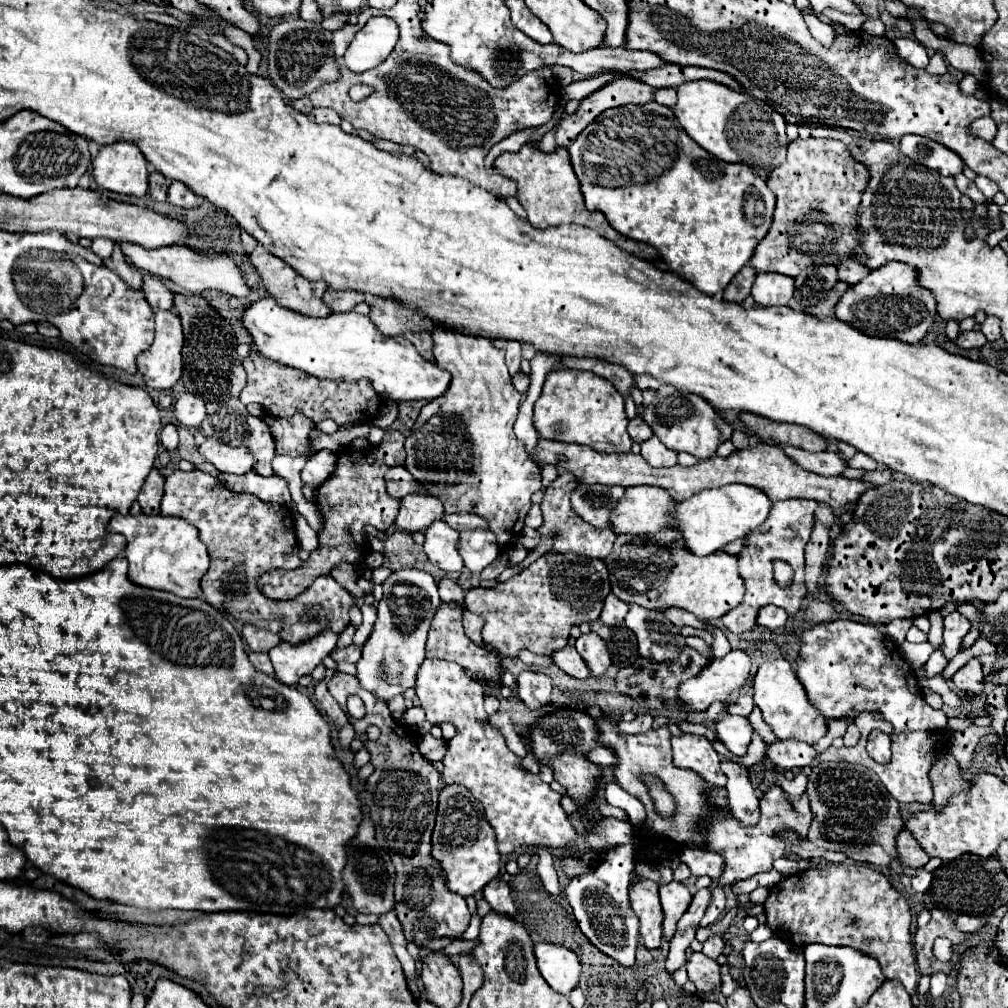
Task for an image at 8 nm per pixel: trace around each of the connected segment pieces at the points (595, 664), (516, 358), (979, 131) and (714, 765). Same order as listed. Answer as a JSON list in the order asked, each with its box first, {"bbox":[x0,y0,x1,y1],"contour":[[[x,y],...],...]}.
[{"bbox":[575,632,611,676],"contour":[[[595,632],[581,634],[577,638],[575,648],[583,656],[583,660],[587,662],[587,666],[591,668],[593,676],[603,674],[607,670],[607,666],[611,664],[611,658],[609,658],[609,652],[605,648],[605,642],[599,640],[599,634],[595,634]]]},{"bbox":[493,340,521,376],"contour":[[[495,340],[493,342],[497,348],[503,348],[507,352],[507,366],[509,374],[515,376],[519,372],[519,362],[521,362],[521,344],[519,342],[509,342],[509,340]]]},{"bbox":[969,116,997,142],"contour":[[[991,116],[977,118],[977,120],[973,120],[973,122],[971,122],[969,132],[971,132],[973,136],[977,136],[977,138],[983,138],[983,140],[991,142],[991,140],[995,138],[995,134],[997,134],[997,124],[993,122],[993,118],[991,118]]]},{"bbox":[671,734,727,786],"contour":[[[683,734],[671,738],[673,746],[673,764],[679,768],[691,768],[699,772],[707,784],[725,786],[727,776],[721,772],[719,762],[721,758],[713,750],[711,742],[705,736]]]}]

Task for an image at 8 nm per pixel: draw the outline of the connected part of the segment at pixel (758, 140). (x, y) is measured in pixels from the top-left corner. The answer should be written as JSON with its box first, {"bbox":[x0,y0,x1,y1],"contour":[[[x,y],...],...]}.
{"bbox":[673,80,787,172],"contour":[[[693,80],[681,84],[677,94],[679,100],[673,108],[675,116],[687,134],[709,154],[725,162],[747,162],[751,168],[761,172],[773,170],[787,158],[787,122],[783,116],[779,116],[779,112],[775,112],[775,108],[763,104],[763,100],[755,100],[753,96],[735,92],[725,84],[711,80]]]}

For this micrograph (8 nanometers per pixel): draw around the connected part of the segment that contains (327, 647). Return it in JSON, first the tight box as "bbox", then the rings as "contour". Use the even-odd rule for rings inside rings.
{"bbox":[269,632,337,684],"contour":[[[325,632],[317,636],[317,640],[309,640],[303,644],[287,644],[279,642],[279,646],[269,650],[269,658],[275,668],[275,676],[283,684],[297,684],[297,680],[305,674],[311,674],[317,664],[323,662],[335,648],[337,634]]]}

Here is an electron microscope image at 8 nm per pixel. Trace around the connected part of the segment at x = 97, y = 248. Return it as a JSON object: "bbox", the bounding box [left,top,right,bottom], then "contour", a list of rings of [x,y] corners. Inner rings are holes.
{"bbox":[91,238,113,258],"contour":[[[95,238],[91,250],[93,250],[99,258],[109,258],[111,252],[113,252],[113,242],[111,242],[111,240],[107,242],[105,238]]]}

